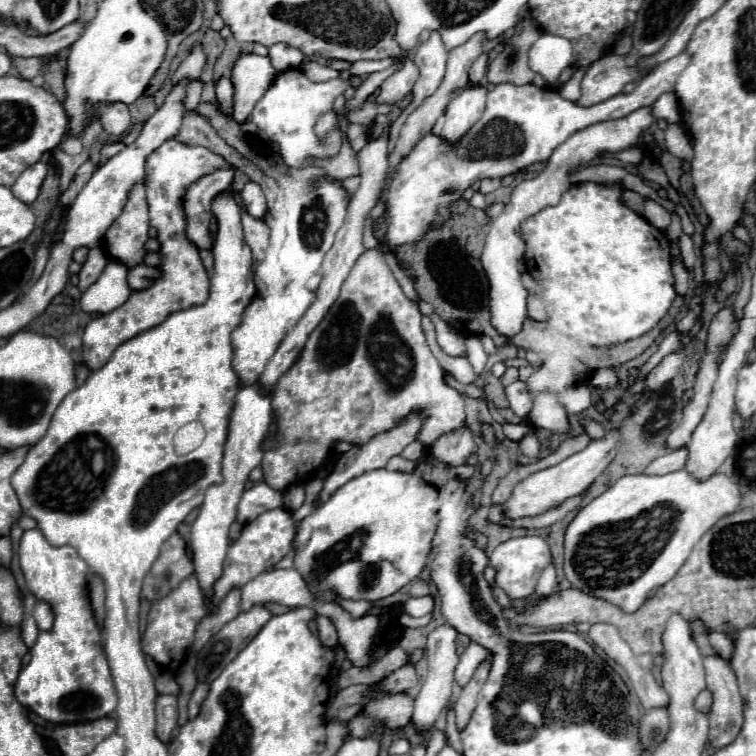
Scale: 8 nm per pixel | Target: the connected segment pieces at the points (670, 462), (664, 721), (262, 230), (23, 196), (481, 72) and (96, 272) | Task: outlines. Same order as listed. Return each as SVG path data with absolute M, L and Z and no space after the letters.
M684 446L684 448L678 448L678 450L670 450L668 454L656 458L656 460L646 468L646 474L668 474L668 472L680 470L680 468L686 466L686 460L688 460L688 450L686 450L686 446Z
M652 708L644 714L642 724L640 724L640 740L642 746L652 750L666 738L668 734L668 710L666 708Z
M242 208L242 226L244 226L246 242L252 248L252 258L254 258L254 262L260 262L264 258L268 242L270 242L270 230L264 224L264 220L252 218L250 214L246 214L244 208Z
M42 161L37 162L34 166L30 166L28 170L24 170L18 180L12 186L12 192L18 200L32 204L40 192L42 180L45 179L48 173L48 164Z
M482 54L482 56L472 64L472 68L470 68L470 82L472 82L472 84L480 84L480 82L484 80L484 76L486 76L486 60L488 60L488 56Z
M92 248L92 250L90 250L88 260L86 260L86 264L82 266L82 270L80 270L80 282L78 282L78 288L80 288L82 292L84 292L90 284L94 284L94 282L98 280L98 276L102 274L106 262L108 262L108 258L104 256L102 248Z

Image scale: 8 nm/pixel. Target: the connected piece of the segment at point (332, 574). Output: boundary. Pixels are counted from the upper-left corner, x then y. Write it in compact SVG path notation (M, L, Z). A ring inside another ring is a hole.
M378 468L360 474L338 488L326 502L316 506L316 510L300 522L294 538L294 566L306 578L310 590L322 592L326 598L342 596L370 602L386 598L410 584L426 566L438 524L438 508L438 488L426 482L418 472L388 472L386 468Z

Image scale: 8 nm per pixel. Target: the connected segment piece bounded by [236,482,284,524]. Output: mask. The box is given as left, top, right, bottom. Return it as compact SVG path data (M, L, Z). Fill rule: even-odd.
M256 482L250 490L246 490L238 502L238 516L236 520L240 524L252 522L254 518L258 518L258 514L272 510L272 508L280 508L284 504L282 494L278 494L278 490L270 490L270 486L266 486L266 482Z

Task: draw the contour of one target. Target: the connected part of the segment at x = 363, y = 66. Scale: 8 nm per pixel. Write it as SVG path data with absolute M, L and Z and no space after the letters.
M386 58L386 60L378 60L378 62L370 62L370 60L358 60L350 66L352 76L362 76L362 74L372 74L372 72L380 72L386 70L394 64L394 58Z

